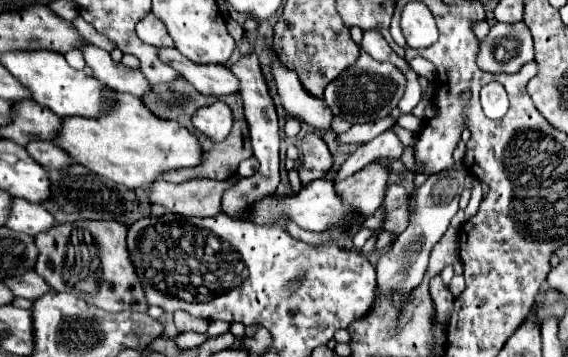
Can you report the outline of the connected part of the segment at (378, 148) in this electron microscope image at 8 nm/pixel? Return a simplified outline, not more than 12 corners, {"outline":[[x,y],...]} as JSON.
{"outline":[[393,130],[359,146],[335,180],[375,160],[397,160],[403,144]]}

